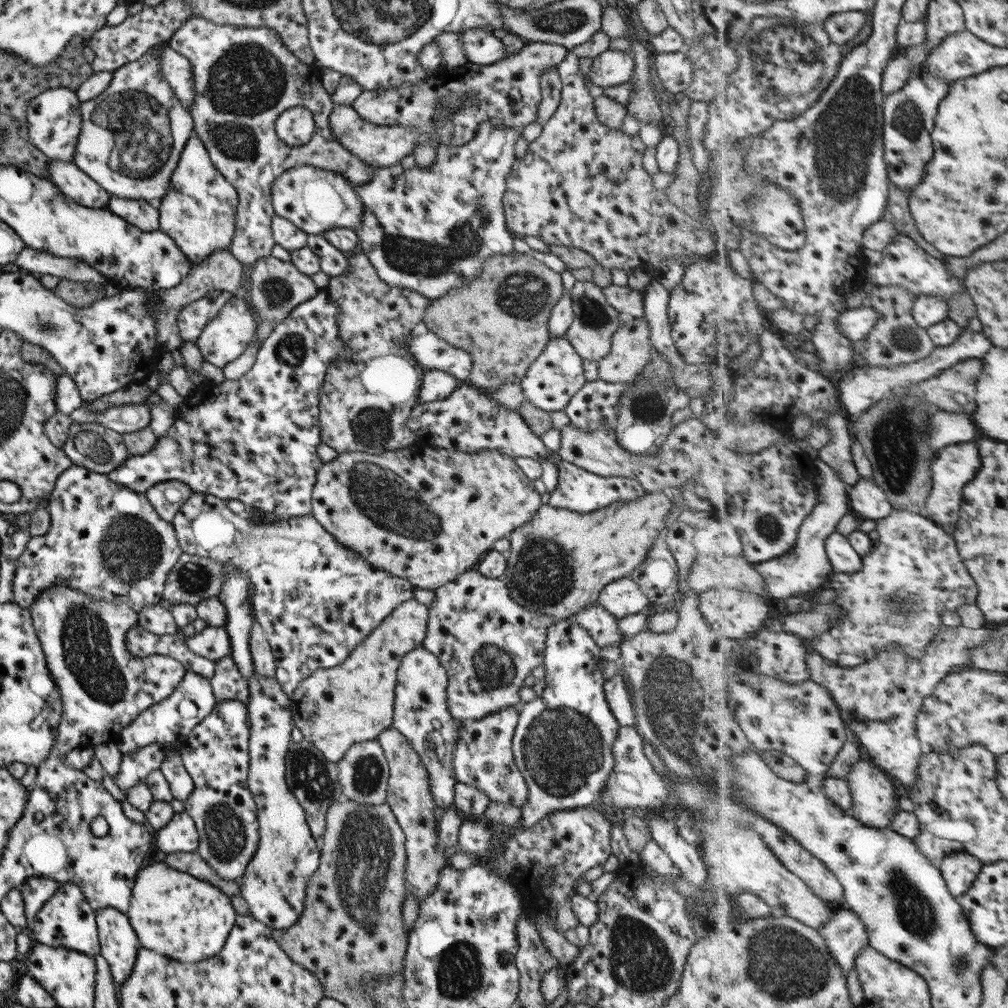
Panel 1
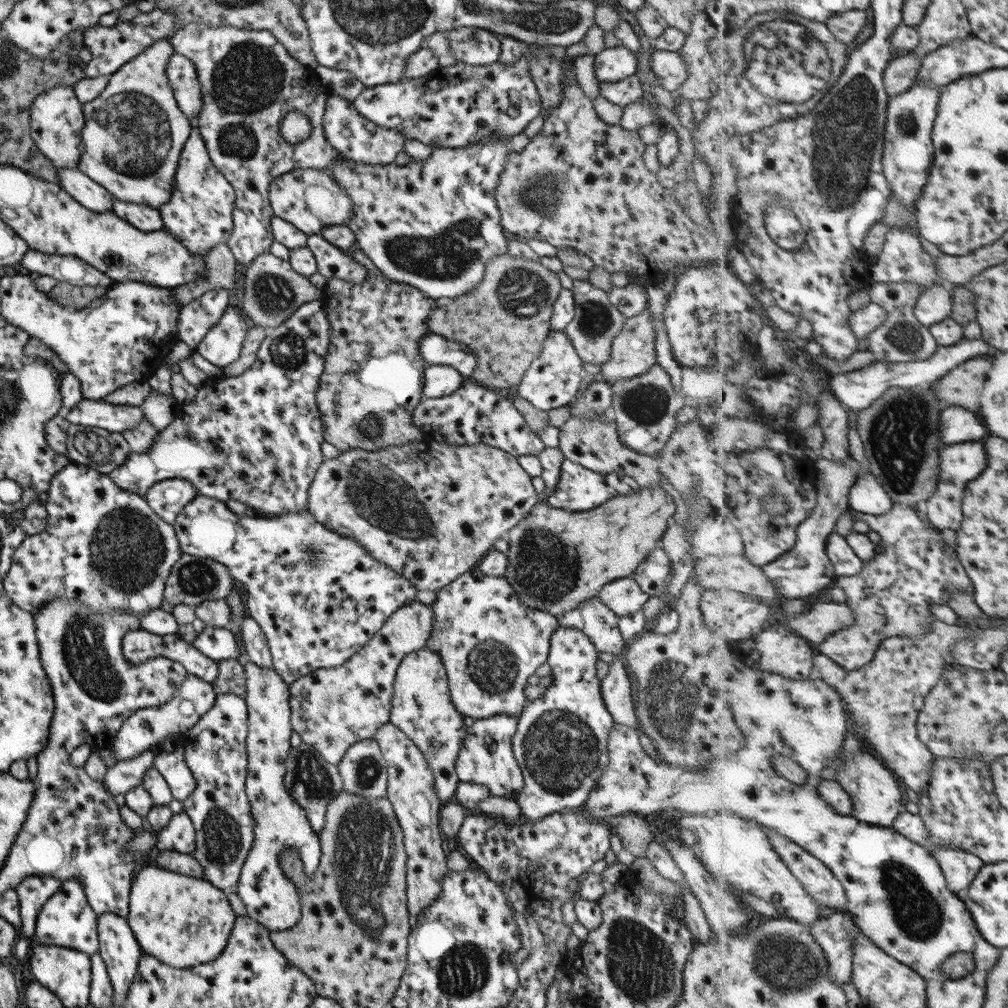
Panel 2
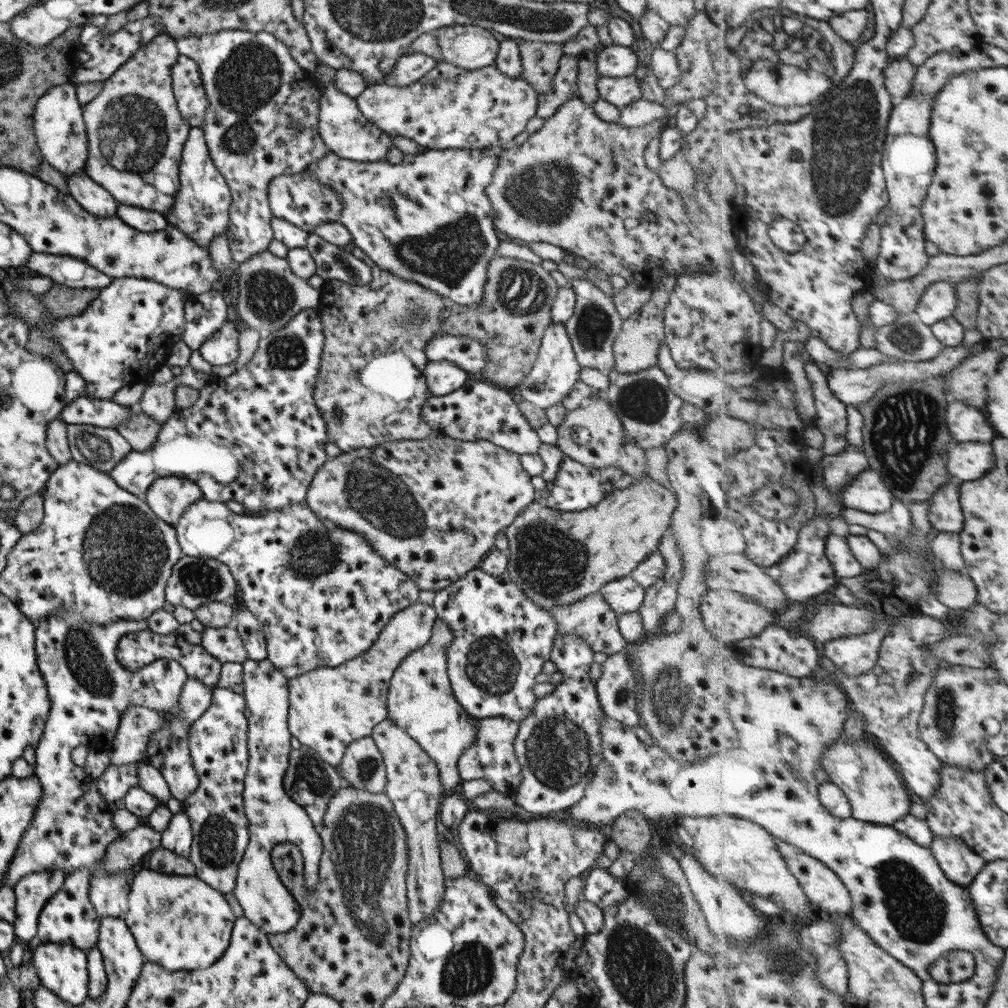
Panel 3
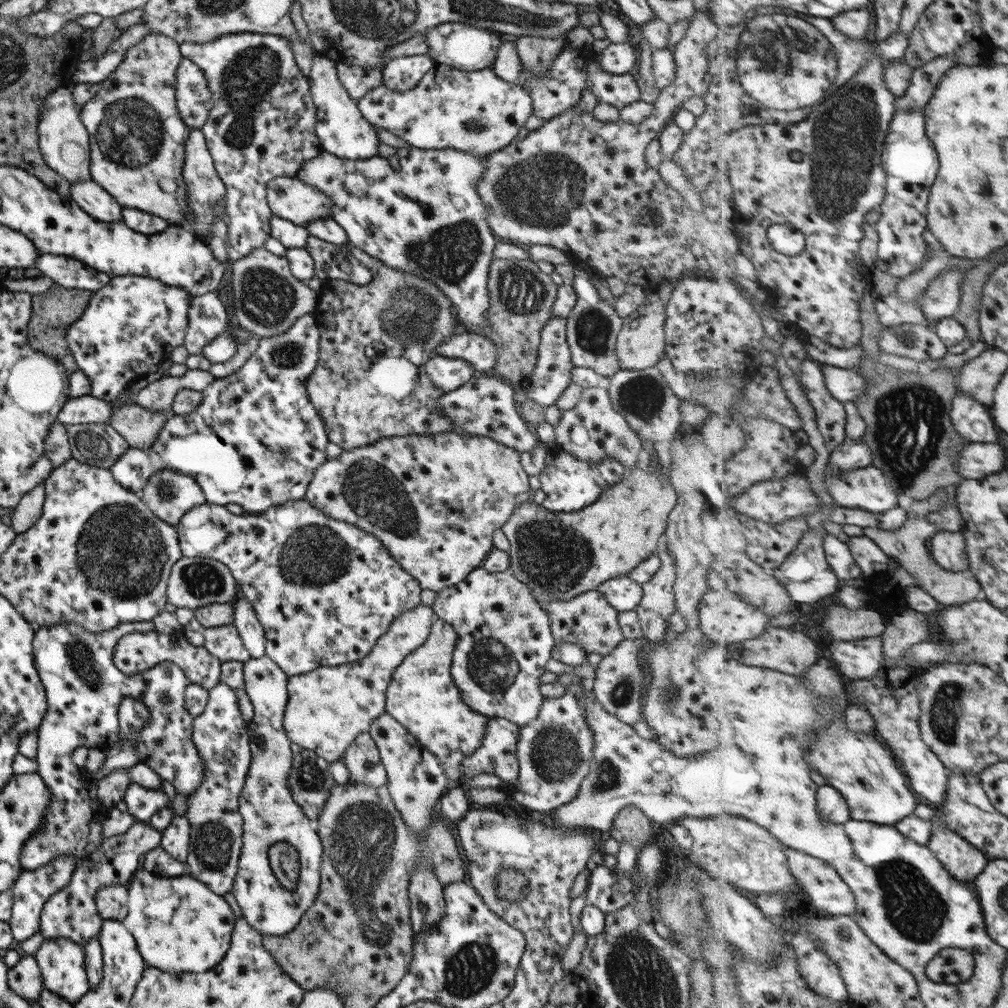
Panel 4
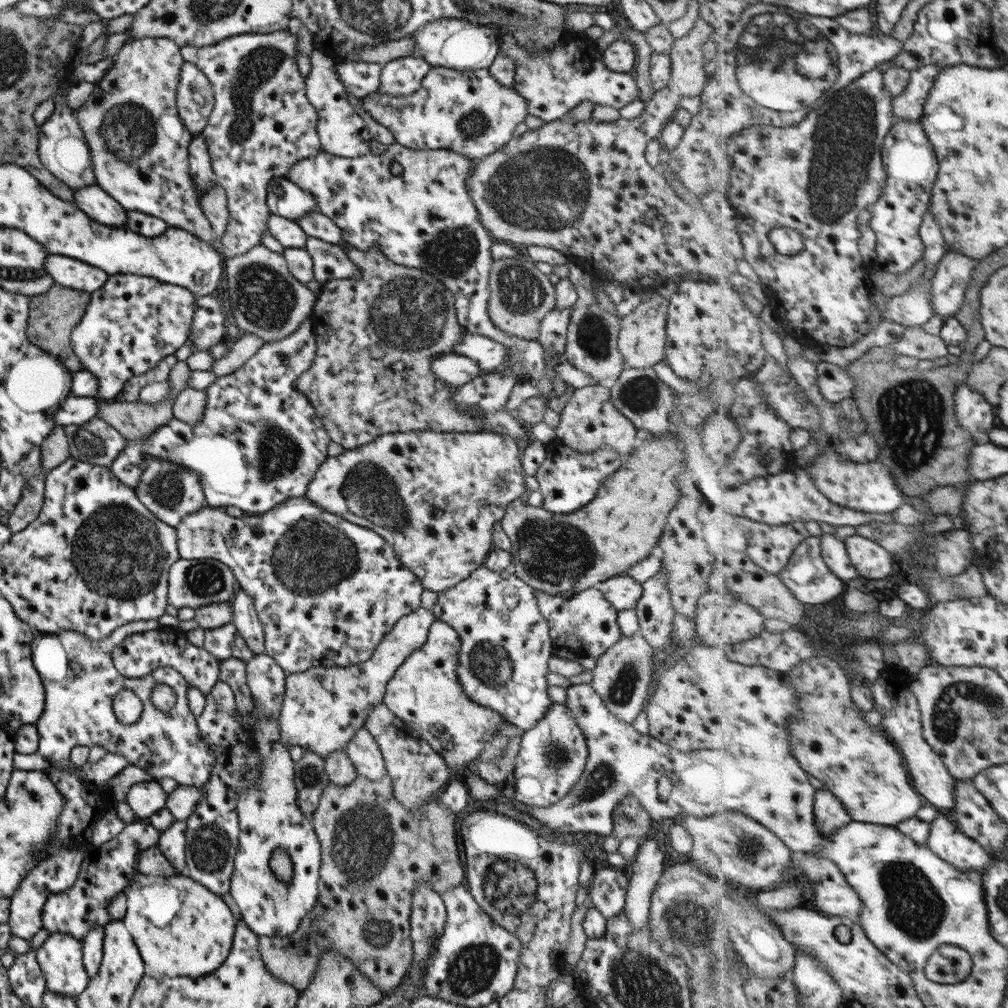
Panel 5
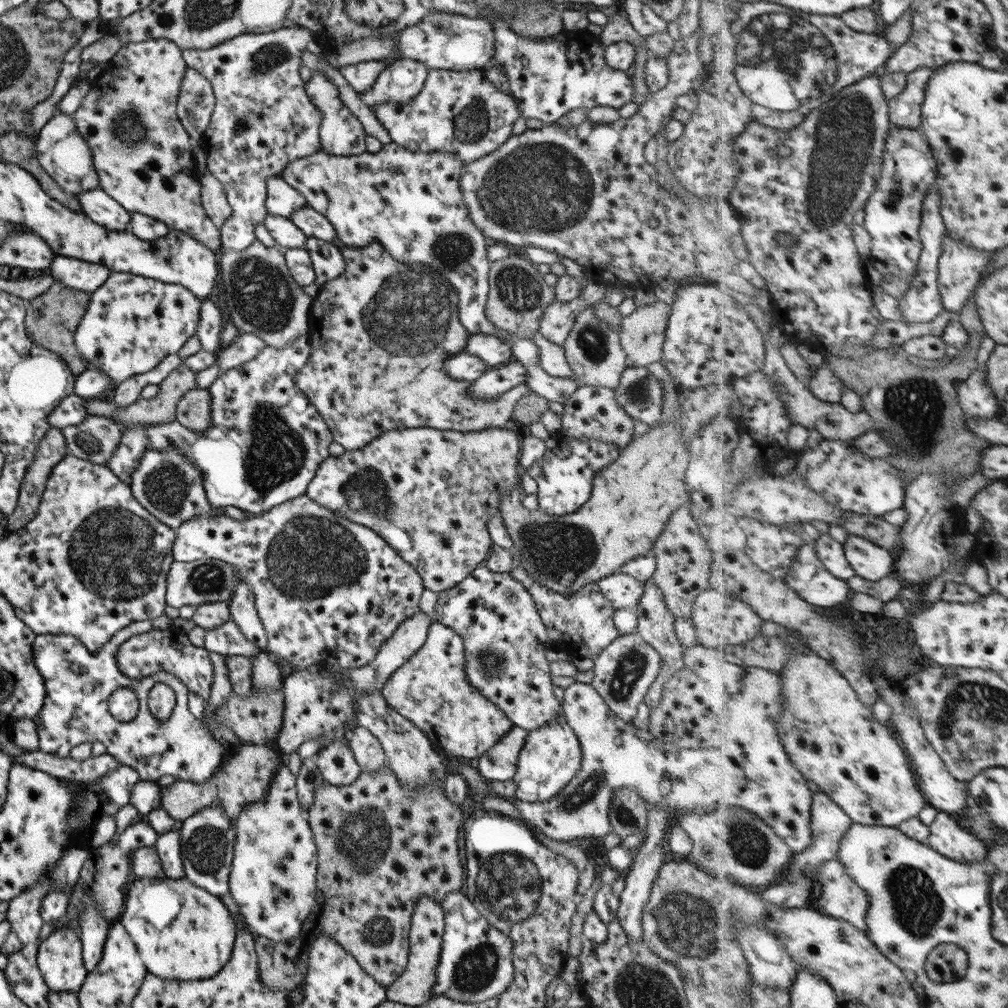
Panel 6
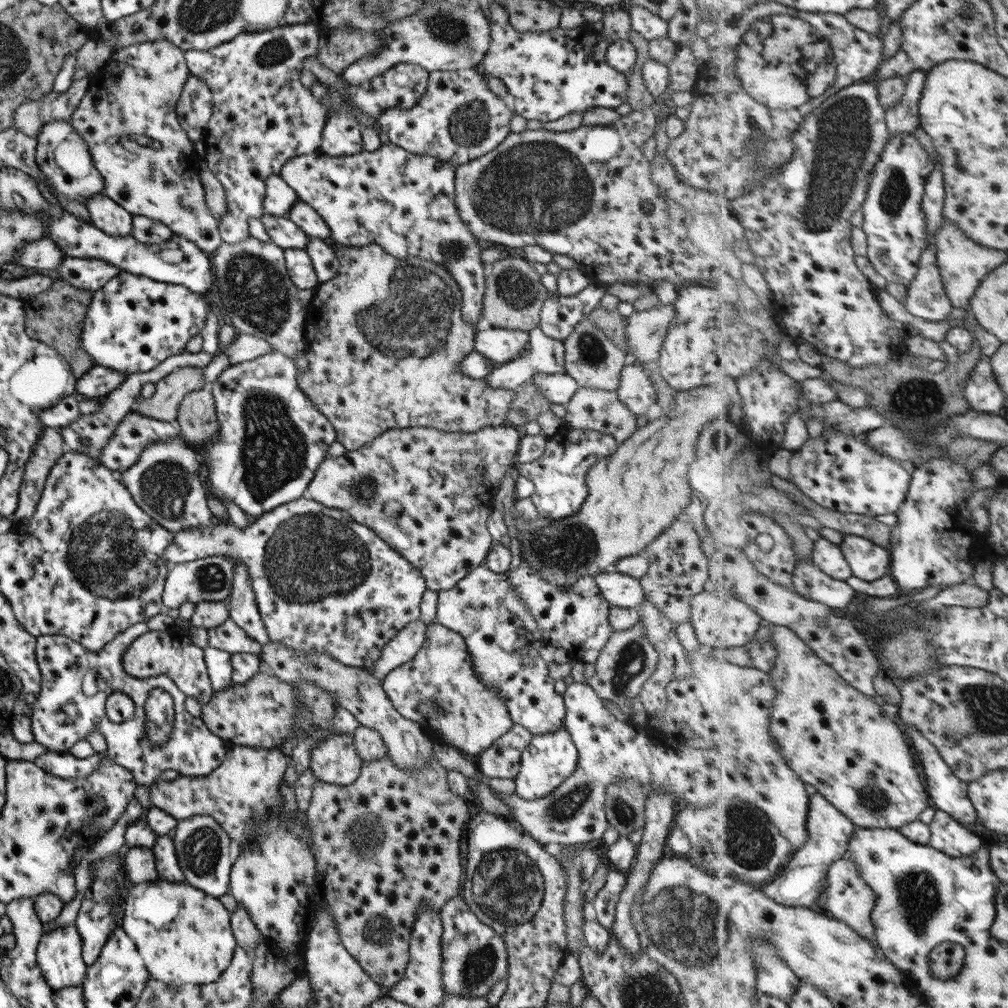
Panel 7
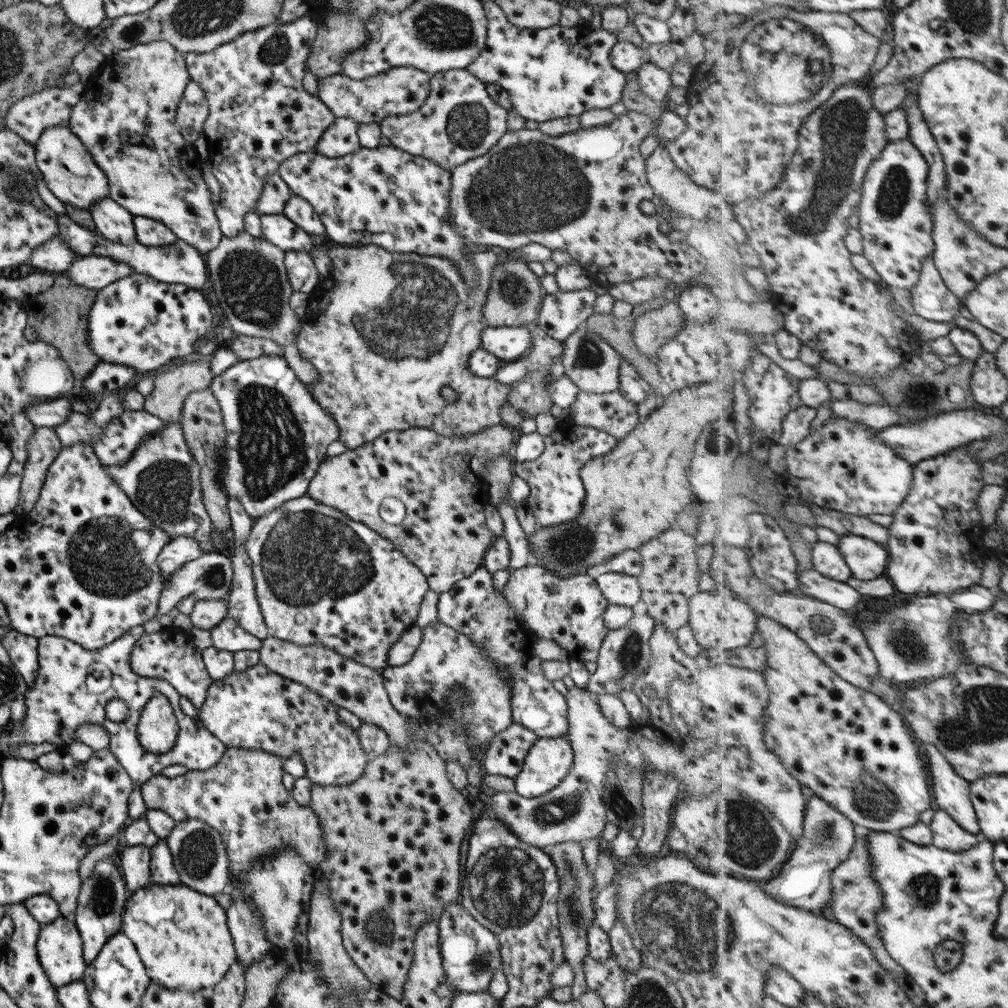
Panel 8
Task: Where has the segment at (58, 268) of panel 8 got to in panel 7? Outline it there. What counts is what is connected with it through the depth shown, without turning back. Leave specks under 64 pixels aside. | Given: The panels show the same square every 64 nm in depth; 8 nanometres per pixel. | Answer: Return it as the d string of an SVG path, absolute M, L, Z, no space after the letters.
M43 237L42 239L23 243L15 263L20 264L23 268L57 270L57 265L63 259L65 259L65 254L59 250L59 246L55 246L51 238Z

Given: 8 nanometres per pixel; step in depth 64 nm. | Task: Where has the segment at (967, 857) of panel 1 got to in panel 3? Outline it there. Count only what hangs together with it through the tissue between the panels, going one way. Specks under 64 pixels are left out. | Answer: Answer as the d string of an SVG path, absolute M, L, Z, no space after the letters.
M934 836L930 848L940 861L941 868L944 869L949 880L965 888L970 886L987 863L985 858L979 856L973 848L951 836L949 838Z

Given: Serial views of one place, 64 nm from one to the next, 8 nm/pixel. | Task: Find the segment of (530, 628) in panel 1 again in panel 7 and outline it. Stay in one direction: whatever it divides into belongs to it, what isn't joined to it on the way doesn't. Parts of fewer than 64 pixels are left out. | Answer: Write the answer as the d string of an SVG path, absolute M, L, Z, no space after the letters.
M482 564L458 580L453 588L439 591L434 623L445 626L463 638L473 664L471 670L483 686L497 690L513 723L527 729L532 735L555 731L564 726L565 708L562 695L553 689L554 680L547 674L547 663L537 653L545 640L533 616L530 616L525 601L513 591L505 575L491 572Z

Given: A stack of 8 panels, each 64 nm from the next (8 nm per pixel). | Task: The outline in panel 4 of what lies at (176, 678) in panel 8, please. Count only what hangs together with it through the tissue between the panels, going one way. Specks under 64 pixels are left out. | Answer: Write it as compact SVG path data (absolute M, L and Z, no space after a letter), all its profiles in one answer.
M149 630L123 635L113 647L112 661L115 668L125 675L133 675L149 669L161 661L169 661L181 668L189 682L197 683L205 690L219 684L220 660L209 654L201 645L191 645L179 631L172 634L159 634Z

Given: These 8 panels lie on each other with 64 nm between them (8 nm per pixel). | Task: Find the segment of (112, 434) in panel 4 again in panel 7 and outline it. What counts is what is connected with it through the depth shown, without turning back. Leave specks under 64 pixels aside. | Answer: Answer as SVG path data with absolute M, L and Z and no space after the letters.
M203 351L196 353L183 352L181 354L171 354L171 356L159 362L155 368L152 368L147 372L127 375L117 388L113 389L110 393L107 393L99 400L99 412L83 414L79 416L75 422L71 422L71 424L67 424L67 426L58 429L58 433L63 439L65 448L77 452L77 454L85 454L85 456L89 456L89 458L98 460L99 454L101 454L101 448L103 448L103 446L109 442L109 438L113 436L113 430L115 430L117 422L121 422L123 416L125 416L127 412L130 412L130 409L135 403L135 398L139 395L139 388L141 388L143 384L147 384L147 382L155 384L157 380L161 380L163 376L167 376L169 372L179 367L193 366L193 368L203 368L209 364L211 358L212 355Z

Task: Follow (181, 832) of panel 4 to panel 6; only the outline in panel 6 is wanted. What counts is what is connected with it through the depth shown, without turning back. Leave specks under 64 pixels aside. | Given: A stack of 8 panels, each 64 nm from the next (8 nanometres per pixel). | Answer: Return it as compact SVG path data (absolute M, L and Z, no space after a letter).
M175 823L167 832L158 835L153 846L157 851L163 876L172 879L184 877L179 830L179 823Z

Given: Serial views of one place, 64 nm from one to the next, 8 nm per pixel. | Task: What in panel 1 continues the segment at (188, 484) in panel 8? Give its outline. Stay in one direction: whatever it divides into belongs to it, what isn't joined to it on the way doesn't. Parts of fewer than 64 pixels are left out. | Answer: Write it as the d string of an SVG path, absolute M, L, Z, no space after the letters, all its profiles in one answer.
M166 481L153 485L144 496L162 520L171 522L182 504L188 500L190 492L188 486L181 482Z

